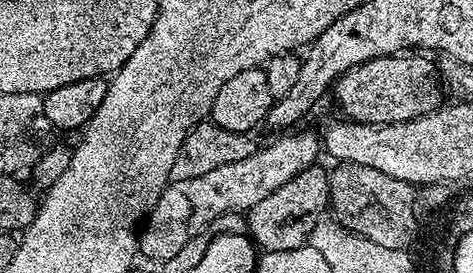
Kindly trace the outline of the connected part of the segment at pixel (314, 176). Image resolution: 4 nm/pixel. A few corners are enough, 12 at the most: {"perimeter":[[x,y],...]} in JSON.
{"perimeter":[[309,166],[245,212],[260,251],[310,239],[329,174]]}

